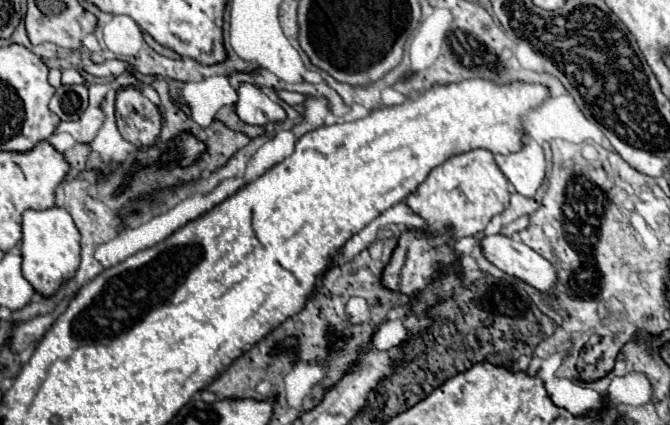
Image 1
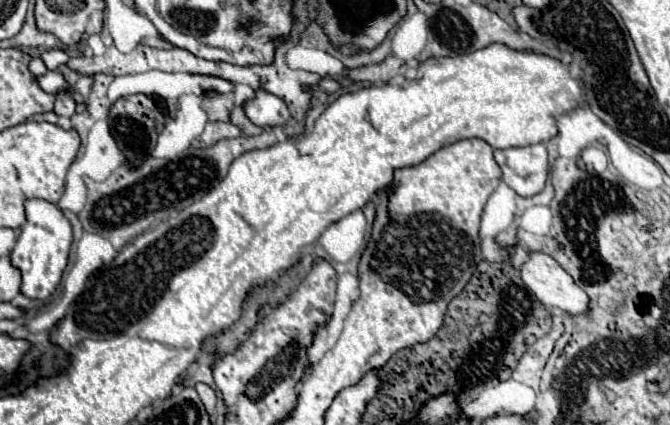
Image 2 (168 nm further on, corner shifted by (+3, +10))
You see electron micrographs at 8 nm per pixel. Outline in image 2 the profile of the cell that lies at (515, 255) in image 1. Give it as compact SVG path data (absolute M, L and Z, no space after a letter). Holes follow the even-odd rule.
M533 252L521 266L525 286L547 308L561 308L571 316L589 312L589 296L573 282L573 278L547 254Z

